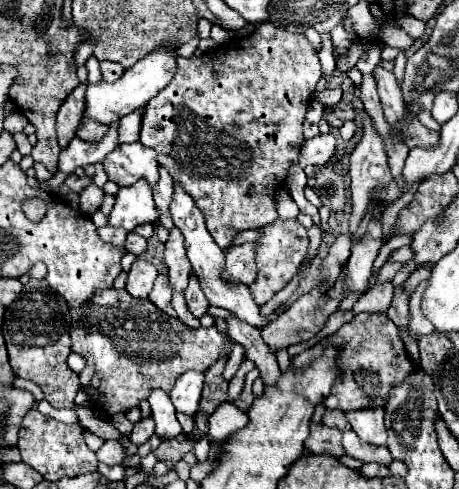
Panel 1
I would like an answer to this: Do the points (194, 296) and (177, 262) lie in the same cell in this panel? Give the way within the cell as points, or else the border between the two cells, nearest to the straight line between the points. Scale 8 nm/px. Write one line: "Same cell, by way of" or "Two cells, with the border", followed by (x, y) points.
Two cells, with the border (183, 292), (189, 285), (189, 278), (191, 277), (191, 274), (193, 272)

